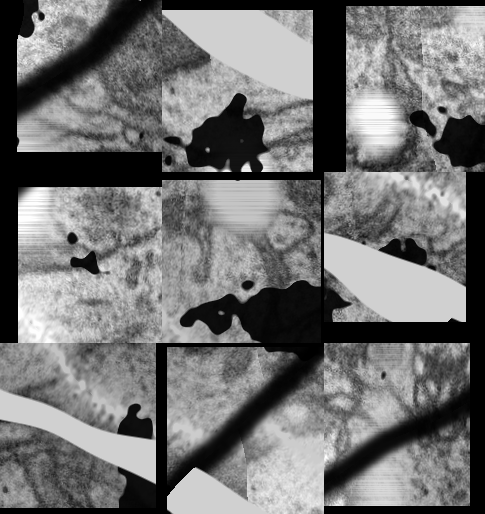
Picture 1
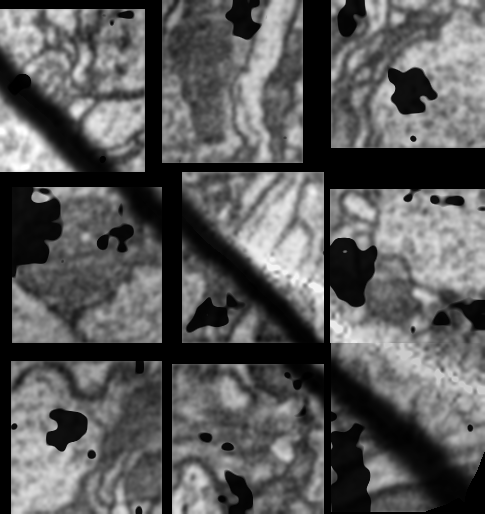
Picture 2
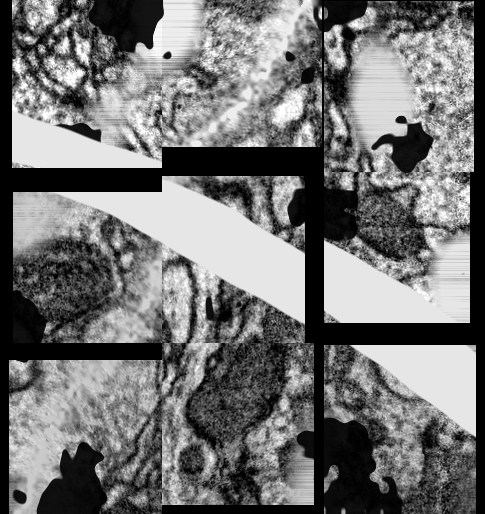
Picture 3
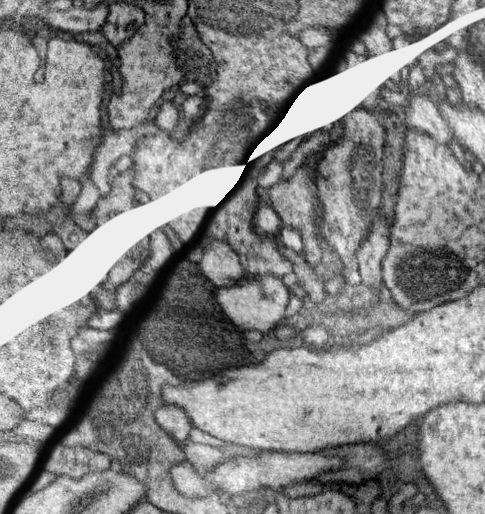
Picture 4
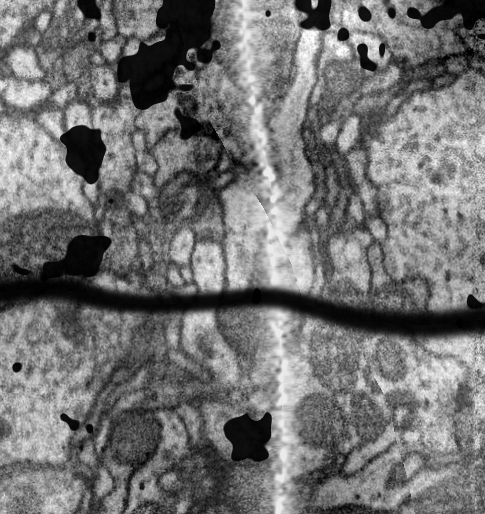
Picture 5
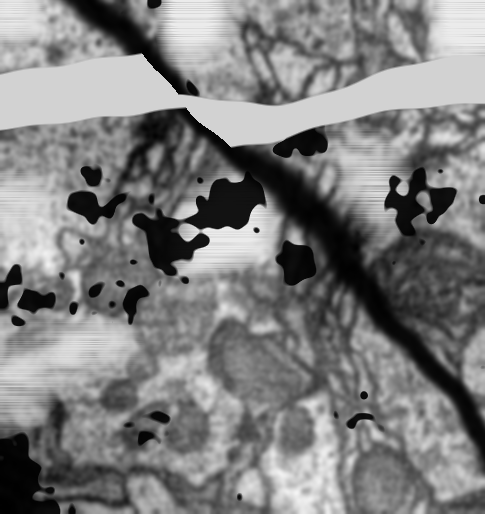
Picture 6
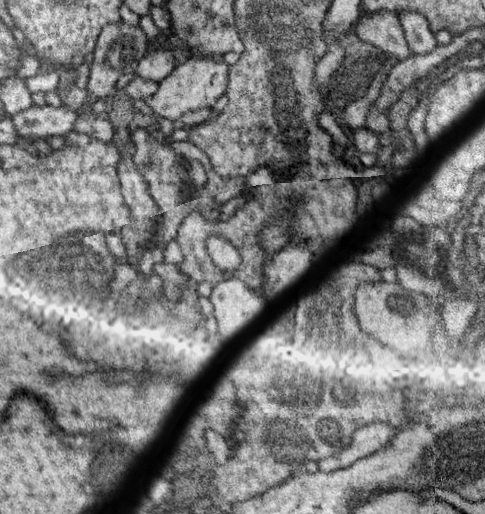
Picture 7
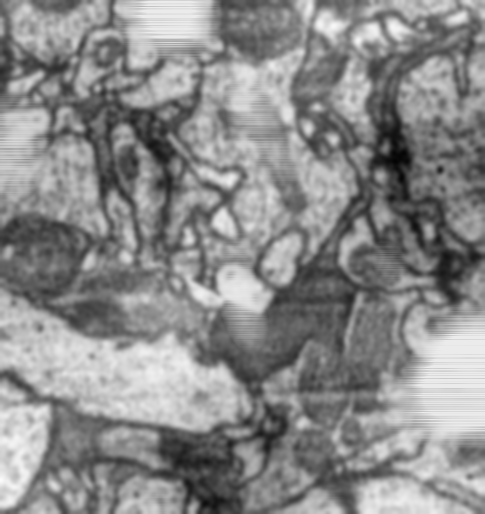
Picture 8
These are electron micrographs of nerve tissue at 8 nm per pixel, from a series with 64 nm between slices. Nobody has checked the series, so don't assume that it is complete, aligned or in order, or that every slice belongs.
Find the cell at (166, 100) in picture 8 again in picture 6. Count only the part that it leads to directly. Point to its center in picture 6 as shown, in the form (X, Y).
(293, 73)

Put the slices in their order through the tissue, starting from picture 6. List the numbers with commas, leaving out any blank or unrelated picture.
6, 3, 5, 2, 7, 8, 4, 1

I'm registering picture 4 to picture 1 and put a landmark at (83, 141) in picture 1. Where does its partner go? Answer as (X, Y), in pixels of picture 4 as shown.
(72, 483)

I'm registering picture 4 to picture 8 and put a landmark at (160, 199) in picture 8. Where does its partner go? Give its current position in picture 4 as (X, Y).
(329, 199)

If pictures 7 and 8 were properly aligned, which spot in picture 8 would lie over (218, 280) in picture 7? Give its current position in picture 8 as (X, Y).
(222, 260)

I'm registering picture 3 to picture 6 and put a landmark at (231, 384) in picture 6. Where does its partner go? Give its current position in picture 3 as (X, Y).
(258, 410)

